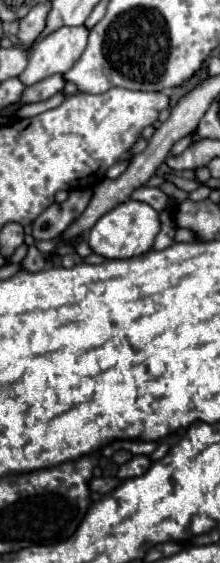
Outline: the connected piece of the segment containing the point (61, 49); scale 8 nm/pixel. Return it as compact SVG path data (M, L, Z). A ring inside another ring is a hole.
M64 26L44 36L30 54L26 70L18 76L26 86L52 74L64 74L86 48L90 30L86 26Z

